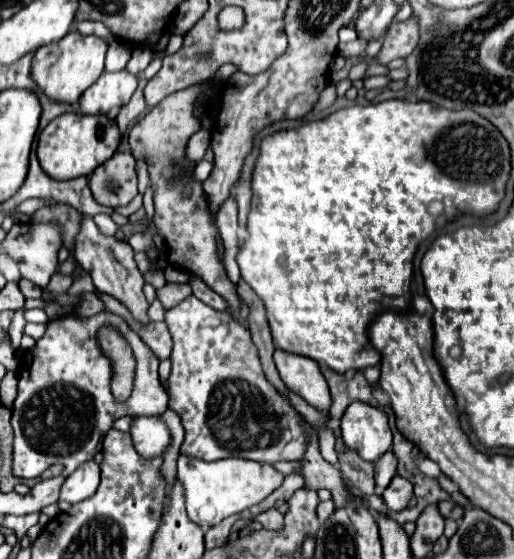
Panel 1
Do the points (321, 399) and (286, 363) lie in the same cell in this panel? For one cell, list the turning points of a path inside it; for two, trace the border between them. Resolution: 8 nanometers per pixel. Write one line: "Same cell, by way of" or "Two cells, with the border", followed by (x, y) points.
Same cell, by way of (301, 380)

